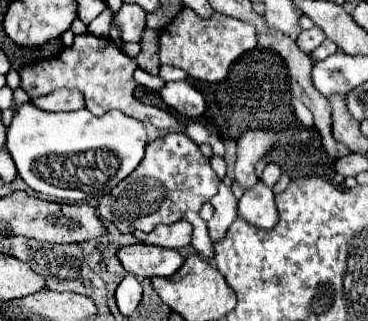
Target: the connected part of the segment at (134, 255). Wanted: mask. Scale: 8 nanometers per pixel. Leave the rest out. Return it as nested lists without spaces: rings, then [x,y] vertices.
[[[142,243],[122,247],[118,251],[118,259],[124,265],[124,269],[136,275],[138,279],[170,277],[184,263],[184,257],[174,249],[142,245]]]

